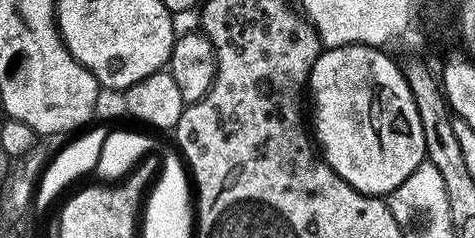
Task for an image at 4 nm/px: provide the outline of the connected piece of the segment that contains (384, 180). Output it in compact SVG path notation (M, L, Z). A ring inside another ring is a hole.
M352 45L325 50L314 63L308 93L314 103L314 137L321 156L335 173L358 192L387 198L427 162L424 125L401 66L381 48Z

